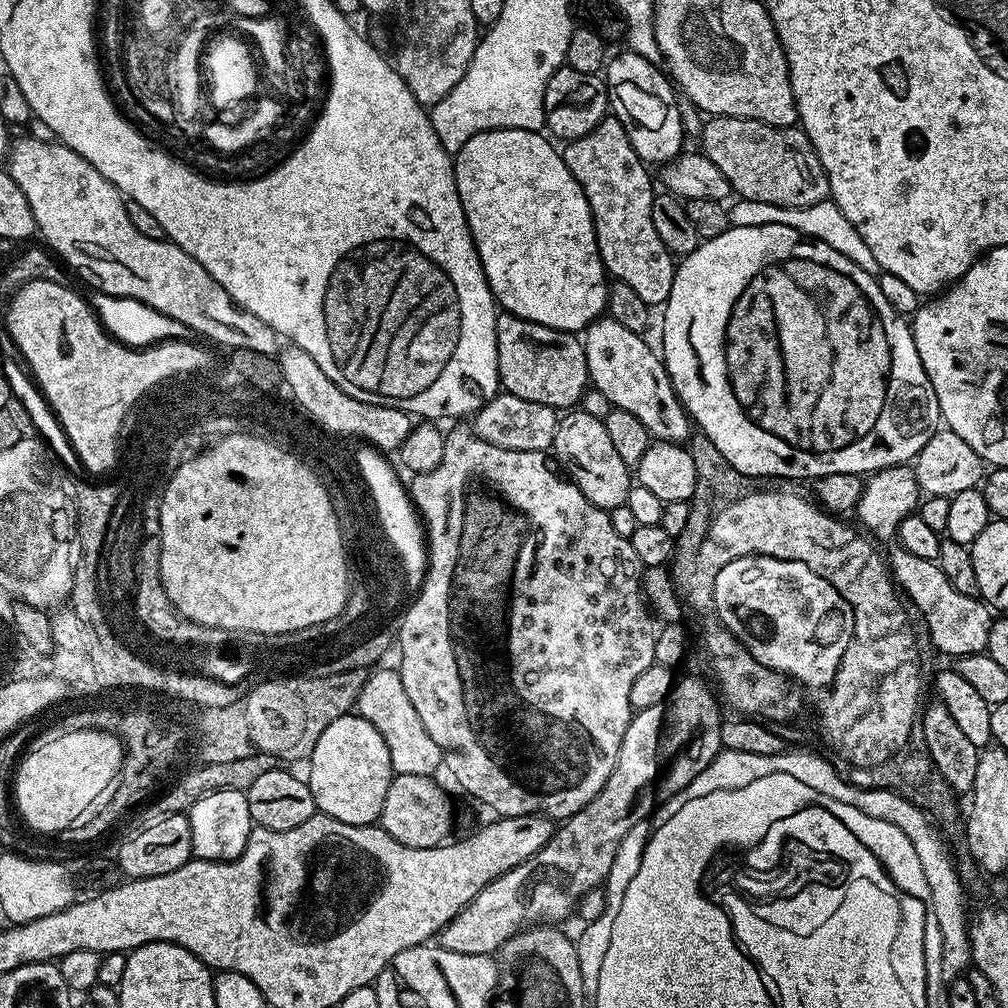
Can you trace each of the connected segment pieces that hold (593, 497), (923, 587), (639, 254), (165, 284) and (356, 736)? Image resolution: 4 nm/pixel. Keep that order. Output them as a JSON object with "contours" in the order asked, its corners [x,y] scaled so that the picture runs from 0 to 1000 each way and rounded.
{"contours":[[[[578,407],[561,408],[553,419],[553,430],[550,431],[547,447],[552,448],[551,455],[563,475],[573,482],[573,486],[577,486],[577,490],[581,490],[581,494],[589,502],[606,506],[622,501],[629,472],[625,462],[617,458],[617,453],[609,446],[605,431],[601,431],[599,418]]],[[[892,542],[886,544],[886,548],[880,549],[879,552],[886,576],[895,584],[903,599],[905,594],[904,602],[906,604],[909,602],[917,610],[917,615],[921,618],[921,631],[925,634],[926,641],[931,646],[938,647],[941,653],[977,646],[986,614],[985,604],[969,592],[950,589],[950,585],[942,581],[938,569],[935,569],[932,559],[907,554],[907,550]]],[[[604,113],[599,116],[585,133],[581,133],[572,139],[564,139],[559,144],[558,154],[565,173],[577,185],[577,192],[581,192],[581,200],[587,209],[587,219],[591,229],[591,239],[595,255],[599,261],[602,273],[621,280],[632,290],[633,296],[644,304],[658,304],[663,301],[663,293],[667,287],[667,281],[671,275],[668,251],[653,236],[653,228],[649,228],[649,216],[647,215],[647,179],[643,176],[644,164],[633,157],[629,145],[625,145],[625,137],[611,116]]],[[[24,133],[21,134],[21,139],[11,140],[6,162],[8,162],[6,170],[10,173],[10,177],[18,181],[18,188],[22,188],[22,192],[26,192],[26,200],[30,200],[36,229],[41,235],[44,233],[45,240],[43,241],[68,267],[76,266],[81,273],[95,278],[94,285],[98,289],[105,293],[135,297],[163,313],[168,313],[174,318],[181,319],[195,334],[203,333],[214,341],[223,341],[223,346],[239,345],[240,347],[256,347],[256,351],[265,353],[275,352],[275,329],[267,321],[260,319],[260,315],[235,304],[218,281],[195,258],[188,256],[185,248],[181,248],[166,236],[154,238],[138,231],[129,220],[124,195],[120,194],[109,181],[105,181],[105,177],[101,177],[101,173],[97,173],[97,169],[93,169],[93,165],[89,165],[85,157],[81,157],[64,143],[57,140],[40,141]]],[[[346,708],[327,716],[319,724],[304,761],[306,783],[320,809],[344,817],[372,818],[376,814],[391,765],[379,728],[363,712]]]]}

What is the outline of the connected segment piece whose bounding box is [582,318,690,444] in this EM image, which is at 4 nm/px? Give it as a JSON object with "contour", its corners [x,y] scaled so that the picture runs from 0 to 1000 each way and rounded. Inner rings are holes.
{"contour":[[[596,315],[579,326],[577,340],[586,384],[597,387],[608,405],[625,407],[641,423],[648,438],[664,437],[673,440],[684,436],[685,414],[671,393],[659,358],[644,348],[636,330],[621,327],[621,323],[606,315]]]}

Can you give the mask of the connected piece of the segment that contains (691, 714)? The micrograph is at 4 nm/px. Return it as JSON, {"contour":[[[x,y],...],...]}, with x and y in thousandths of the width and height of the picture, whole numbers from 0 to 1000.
{"contour":[[[683,671],[680,675],[672,674],[668,678],[661,697],[634,703],[617,732],[617,744],[613,744],[613,756],[609,756],[609,764],[605,772],[601,772],[601,780],[597,780],[594,788],[577,804],[564,810],[549,824],[546,835],[538,839],[533,849],[528,849],[522,856],[483,877],[438,923],[436,939],[454,946],[488,948],[495,945],[496,939],[510,931],[510,927],[514,927],[517,921],[552,919],[557,916],[555,913],[562,912],[566,905],[568,908],[574,902],[576,891],[602,874],[621,827],[625,827],[633,815],[647,809],[666,790],[685,780],[685,776],[688,776],[688,772],[692,772],[692,768],[702,762],[702,757],[714,749],[715,695],[707,684],[706,687],[696,676]]]}

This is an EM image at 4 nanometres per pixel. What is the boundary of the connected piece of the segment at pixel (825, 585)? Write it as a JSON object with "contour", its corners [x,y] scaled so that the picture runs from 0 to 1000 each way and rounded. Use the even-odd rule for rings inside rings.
{"contour":[[[749,550],[731,552],[723,560],[717,560],[705,574],[704,599],[710,602],[709,614],[729,630],[729,638],[738,640],[756,663],[764,663],[787,676],[795,675],[806,683],[817,685],[824,680],[847,629],[847,605],[834,584],[832,587],[798,556],[773,556]]]}

